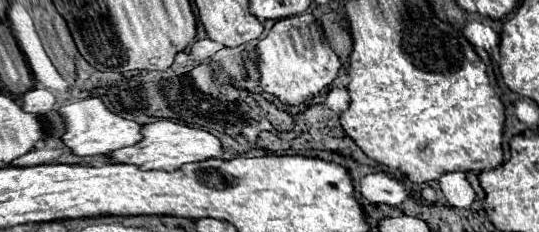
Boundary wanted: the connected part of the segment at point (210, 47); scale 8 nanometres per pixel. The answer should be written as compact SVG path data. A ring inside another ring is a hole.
M210 38L198 40L198 42L192 46L192 50L190 50L190 58L196 60L196 62L202 62L202 60L208 60L210 56L214 56L220 48L224 48L224 46L218 44L218 42L214 42L214 40L210 40Z

